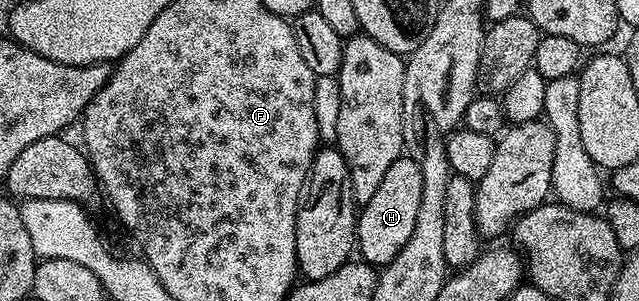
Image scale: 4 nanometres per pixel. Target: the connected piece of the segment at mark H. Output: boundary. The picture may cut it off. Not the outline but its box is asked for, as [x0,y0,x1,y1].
[356,156,423,268]

